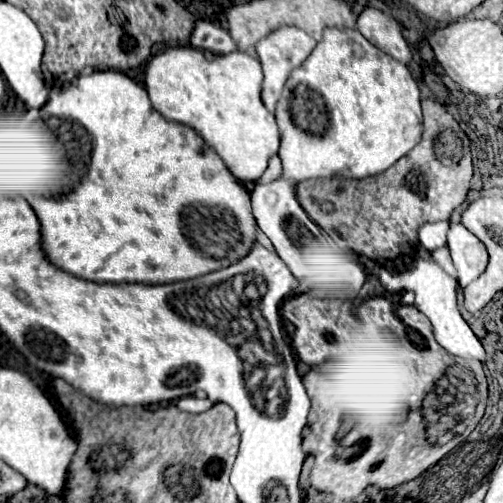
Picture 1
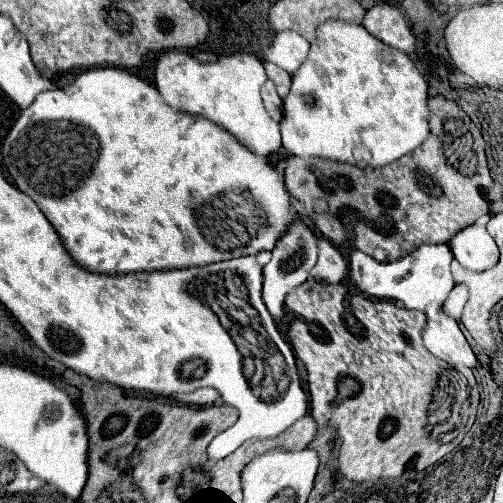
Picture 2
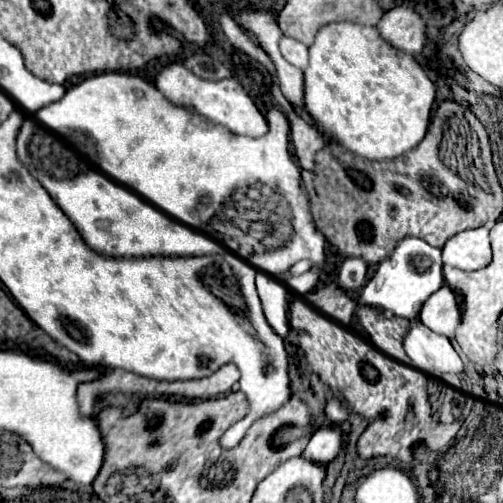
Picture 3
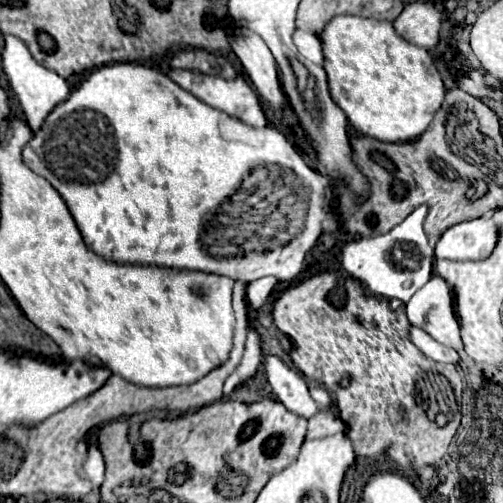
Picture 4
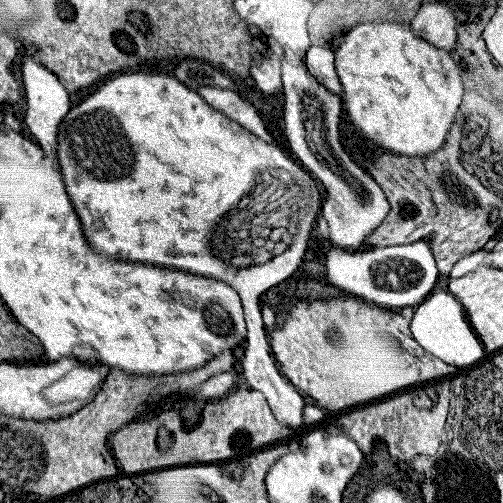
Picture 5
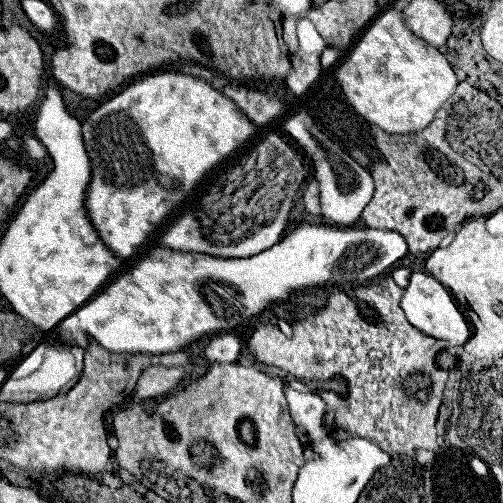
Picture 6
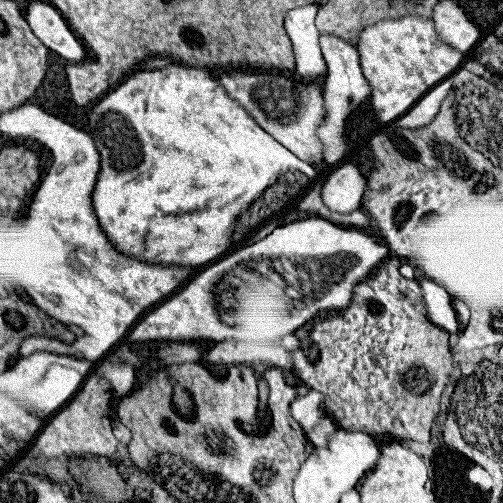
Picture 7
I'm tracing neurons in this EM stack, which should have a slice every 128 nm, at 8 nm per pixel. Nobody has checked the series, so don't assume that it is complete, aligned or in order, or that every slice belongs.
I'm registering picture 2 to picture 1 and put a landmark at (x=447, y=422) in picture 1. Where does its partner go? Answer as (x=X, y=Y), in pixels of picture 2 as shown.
(x=442, y=432)

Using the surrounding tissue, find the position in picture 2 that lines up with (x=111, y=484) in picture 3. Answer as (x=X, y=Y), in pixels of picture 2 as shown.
(x=107, y=491)

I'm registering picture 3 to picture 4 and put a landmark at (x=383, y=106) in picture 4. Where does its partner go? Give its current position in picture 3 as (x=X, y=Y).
(x=380, y=113)

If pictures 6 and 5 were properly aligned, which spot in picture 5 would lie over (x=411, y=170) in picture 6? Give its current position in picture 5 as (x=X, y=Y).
(x=430, y=193)

